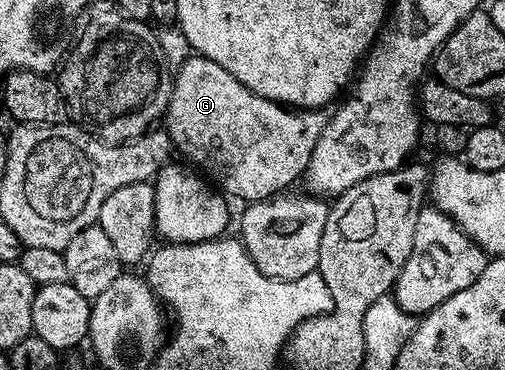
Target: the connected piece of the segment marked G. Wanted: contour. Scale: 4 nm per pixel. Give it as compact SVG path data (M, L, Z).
M193 54L191 58L181 65L180 71L178 67L175 72L172 101L166 112L166 130L172 137L173 148L179 154L181 151L189 164L199 168L229 196L237 195L243 201L255 201L287 192L291 188L288 186L295 179L297 182L308 170L314 145L318 145L318 137L322 137L322 129L326 129L329 116L320 109L293 109L270 101L242 85L242 81L238 81L234 73L222 69L218 61L210 61L198 54Z

